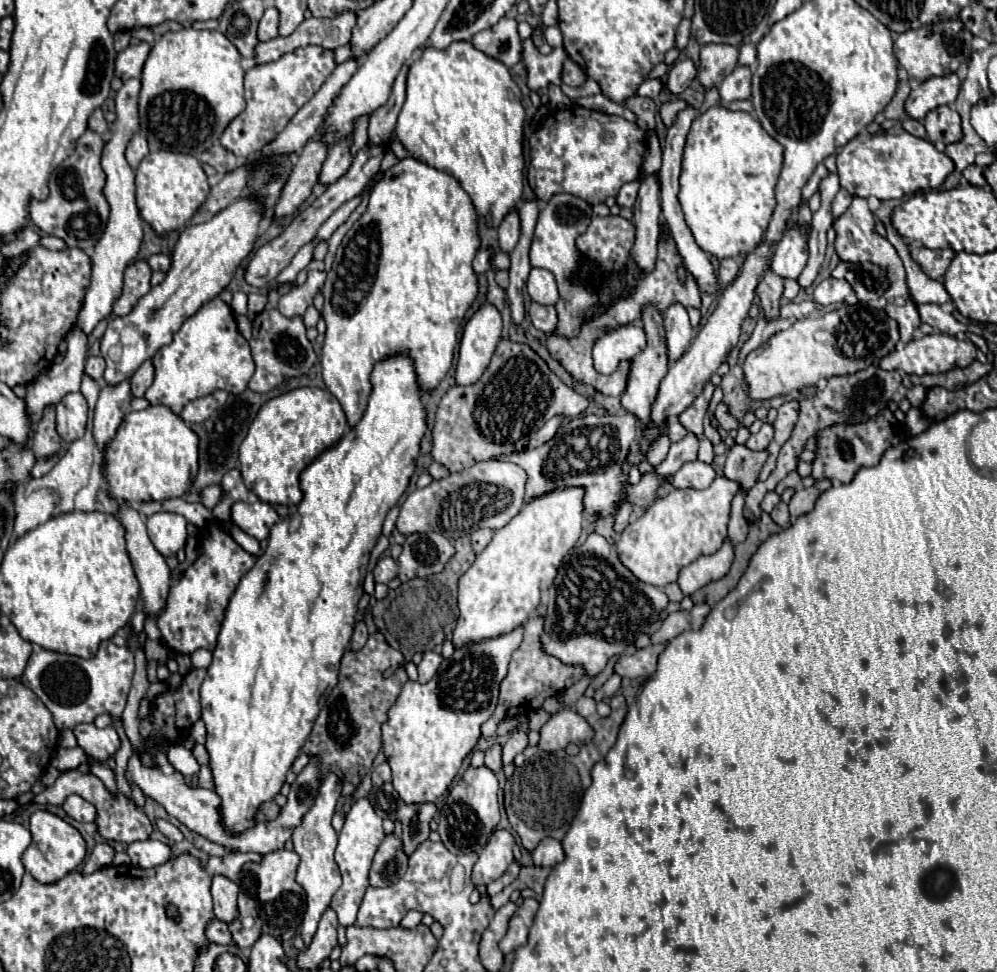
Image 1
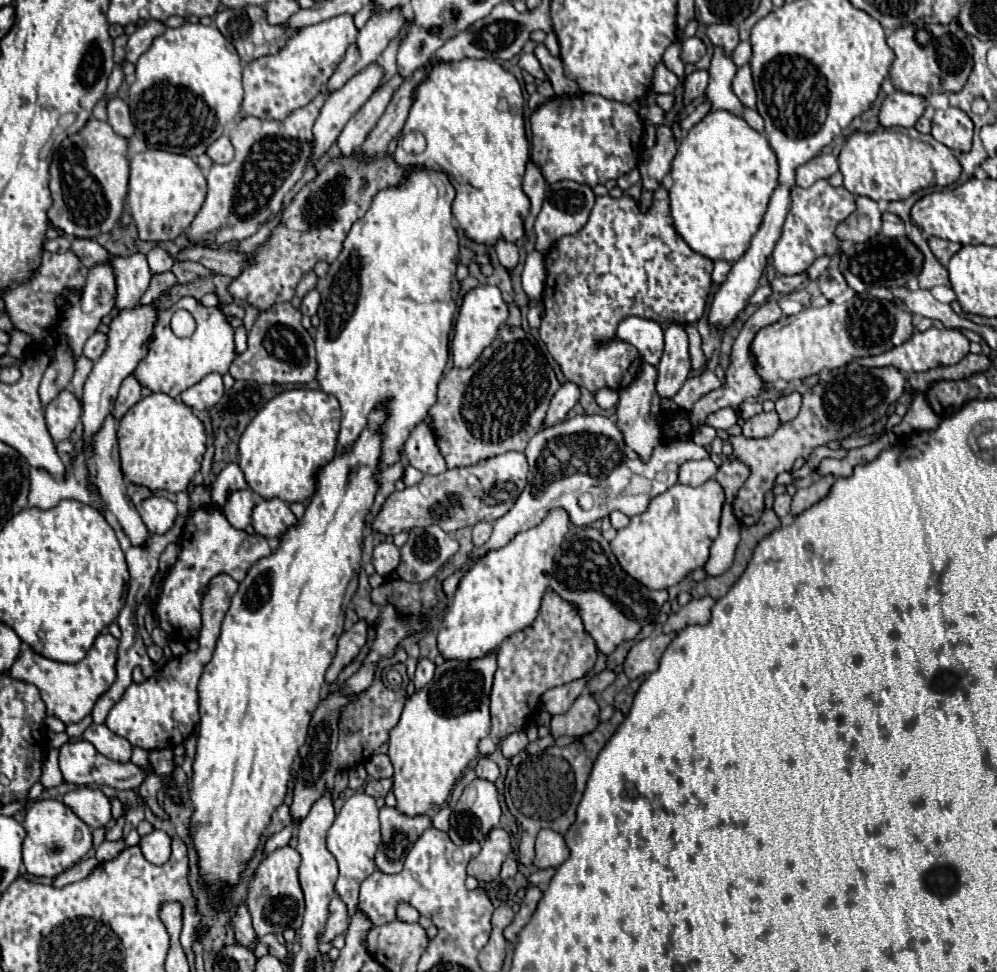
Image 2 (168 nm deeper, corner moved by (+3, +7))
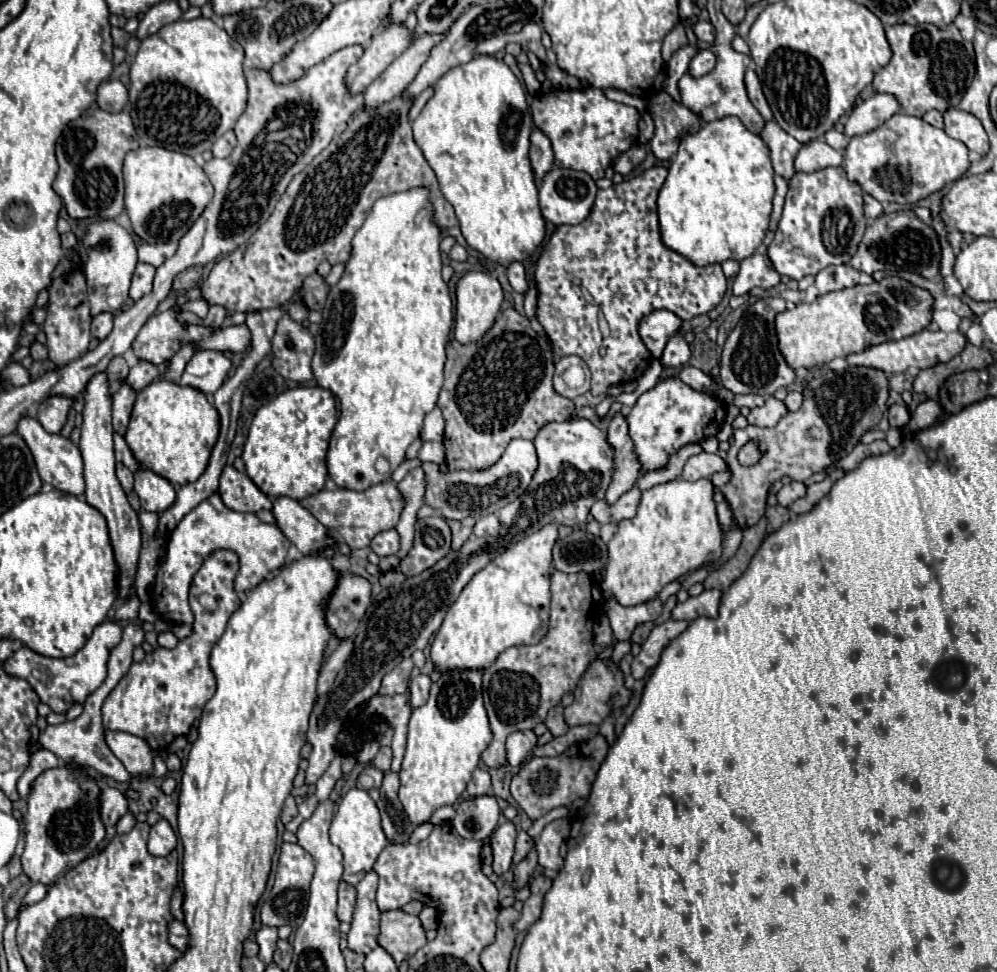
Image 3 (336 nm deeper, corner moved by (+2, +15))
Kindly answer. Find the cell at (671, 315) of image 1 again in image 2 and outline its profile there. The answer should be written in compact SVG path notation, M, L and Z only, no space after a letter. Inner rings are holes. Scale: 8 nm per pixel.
M671 324L665 330L665 350L657 366L657 372L659 376L655 390L661 398L667 400L671 400L679 392L683 382L689 378L689 338L679 324Z

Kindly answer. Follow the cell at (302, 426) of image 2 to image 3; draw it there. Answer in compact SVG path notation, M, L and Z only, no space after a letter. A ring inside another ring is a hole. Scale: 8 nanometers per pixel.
M298 386L282 392L262 406L248 430L242 460L246 474L268 496L302 500L324 488L328 476L326 452L330 434L338 420L336 396L320 386Z

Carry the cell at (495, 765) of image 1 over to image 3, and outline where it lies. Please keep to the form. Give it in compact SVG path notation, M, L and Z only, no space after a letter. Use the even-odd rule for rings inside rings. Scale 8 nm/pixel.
M476 768L474 774L472 774L472 780L470 780L468 788L466 788L466 792L468 792L470 796L480 796L480 794L490 792L490 788L492 788L490 774L488 774L486 770L482 770L482 768Z

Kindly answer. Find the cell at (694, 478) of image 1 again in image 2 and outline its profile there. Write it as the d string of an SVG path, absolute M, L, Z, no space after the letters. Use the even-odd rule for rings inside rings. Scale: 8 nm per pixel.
M689 460L679 468L679 482L687 486L701 486L703 482L715 478L717 466L713 460Z

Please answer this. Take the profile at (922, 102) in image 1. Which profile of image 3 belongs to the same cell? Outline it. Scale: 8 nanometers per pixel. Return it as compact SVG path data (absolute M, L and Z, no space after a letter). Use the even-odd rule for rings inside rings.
M876 94L872 98L860 102L852 110L852 114L848 116L848 122L844 126L844 134L850 138L850 136L856 136L856 134L870 132L870 130L882 126L888 118L892 118L900 110L902 110L902 106L900 106L896 96Z

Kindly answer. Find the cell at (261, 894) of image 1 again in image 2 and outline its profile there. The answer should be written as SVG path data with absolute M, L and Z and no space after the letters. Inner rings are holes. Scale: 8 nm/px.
M285 846L275 852L271 852L257 868L257 874L249 886L249 898L247 898L247 908L253 918L253 928L257 936L265 934L281 934L287 928L301 928L305 904L303 904L303 892L299 886L297 870L301 864L301 856L295 848Z

